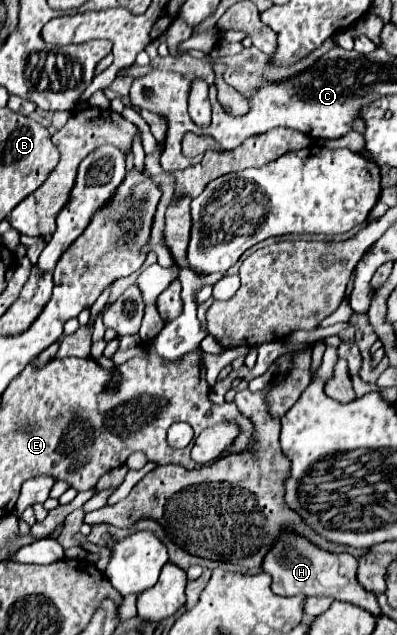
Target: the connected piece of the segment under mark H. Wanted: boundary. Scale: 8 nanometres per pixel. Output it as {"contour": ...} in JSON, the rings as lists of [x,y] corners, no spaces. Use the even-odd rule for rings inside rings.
{"contour":[[[283,534],[275,544],[275,548],[271,548],[271,552],[267,554],[267,562],[263,562],[263,570],[271,574],[273,578],[271,588],[279,596],[295,596],[295,594],[327,596],[333,600],[341,600],[365,608],[375,616],[381,614],[377,606],[377,598],[365,592],[357,582],[357,558],[353,558],[351,554],[323,552],[301,536]]]}

